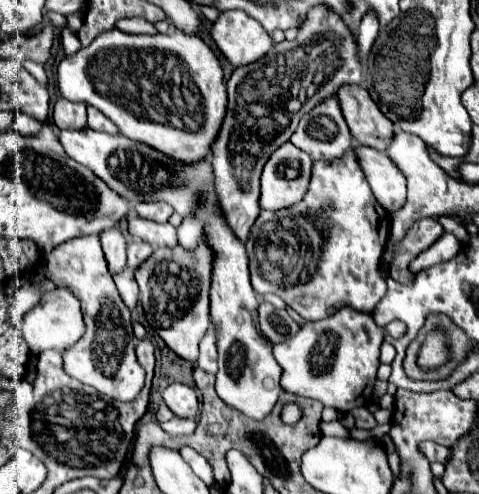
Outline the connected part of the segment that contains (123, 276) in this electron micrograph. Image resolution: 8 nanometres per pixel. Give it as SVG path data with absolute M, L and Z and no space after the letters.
M128 267L122 269L120 273L116 273L114 283L116 283L116 287L118 287L120 297L124 299L124 303L126 303L130 309L134 309L134 305L136 305L136 301L138 301L138 283L136 283L136 279L134 279L134 271L130 271Z

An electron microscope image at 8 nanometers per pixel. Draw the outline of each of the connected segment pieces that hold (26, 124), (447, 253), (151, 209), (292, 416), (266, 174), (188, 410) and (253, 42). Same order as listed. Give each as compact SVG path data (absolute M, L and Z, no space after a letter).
M16 113L16 121L14 121L14 125L12 125L10 129L12 129L12 131L18 131L18 133L22 133L22 135L30 135L30 133L34 133L36 129L40 129L40 125L38 125L34 119L28 119L28 115Z
M444 233L430 249L426 249L424 253L420 253L412 261L410 269L412 269L412 273L418 273L424 267L430 267L430 265L436 265L440 261L446 261L446 259L454 257L460 251L460 247L462 247L462 243L452 233Z
M136 203L134 213L142 219L150 219L150 221L156 221L156 223L166 223L168 217L174 211L166 203Z
M290 403L290 405L286 405L286 407L284 407L284 411L282 411L282 421L290 425L290 423L296 423L296 421L300 419L300 415L302 415L302 413L300 413L298 405Z
M284 143L282 147L278 147L274 151L274 155L268 159L268 163L264 165L264 171L262 171L260 207L268 209L268 211L280 211L280 209L292 207L298 201L302 201L302 197L308 191L310 173L312 173L312 161L304 151L300 151L292 143Z
M172 383L162 393L164 403L174 411L176 417L196 417L198 415L198 399L194 389L182 383Z
M222 11L210 37L234 67L258 61L272 47L270 35L244 11Z

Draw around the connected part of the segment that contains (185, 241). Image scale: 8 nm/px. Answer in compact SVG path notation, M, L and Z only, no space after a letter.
M186 217L186 219L182 221L182 225L178 227L180 245L182 245L182 247L188 247L188 249L196 247L196 241L198 241L198 237L200 237L200 231L202 231L202 223L196 221L196 219L192 219L192 217Z

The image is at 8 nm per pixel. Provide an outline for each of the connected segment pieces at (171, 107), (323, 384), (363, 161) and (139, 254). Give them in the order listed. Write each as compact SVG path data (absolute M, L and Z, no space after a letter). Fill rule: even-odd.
M174 27L170 33L166 35L128 35L128 33L122 33L118 29L112 29L108 33L102 33L98 35L90 47L84 47L80 49L78 53L66 57L60 61L58 65L58 89L62 93L62 97L70 99L70 101L78 101L78 103L88 103L88 105L94 105L98 107L108 119L114 121L114 125L120 129L122 135L134 139L134 141L142 141L142 143L148 143L150 147L158 147L158 151L162 151L164 155L170 155L172 159L180 159L182 163L196 163L196 159L204 159L208 153L210 153L210 145L212 145L212 139L216 139L216 131L220 129L220 123L224 119L224 111L226 111L226 85L224 85L224 77L222 77L222 67L218 63L218 57L212 53L212 49L196 35L186 35L184 31L180 31L178 27ZM164 123L202 123L196 131L190 131L190 129L178 129L178 127L172 127L172 125L164 125Z
M342 307L322 321L304 323L298 335L274 345L274 357L284 369L280 385L288 393L316 399L324 407L334 407L344 413L368 405L380 365L382 341L384 331L374 323L372 315L352 311L350 307Z
M356 147L358 163L366 175L366 181L372 187L374 197L378 203L388 211L394 213L406 203L406 179L396 169L396 165L388 159L386 153L376 151L372 147Z
M132 241L128 245L128 267L138 269L142 267L142 263L152 255L152 247L144 241Z

